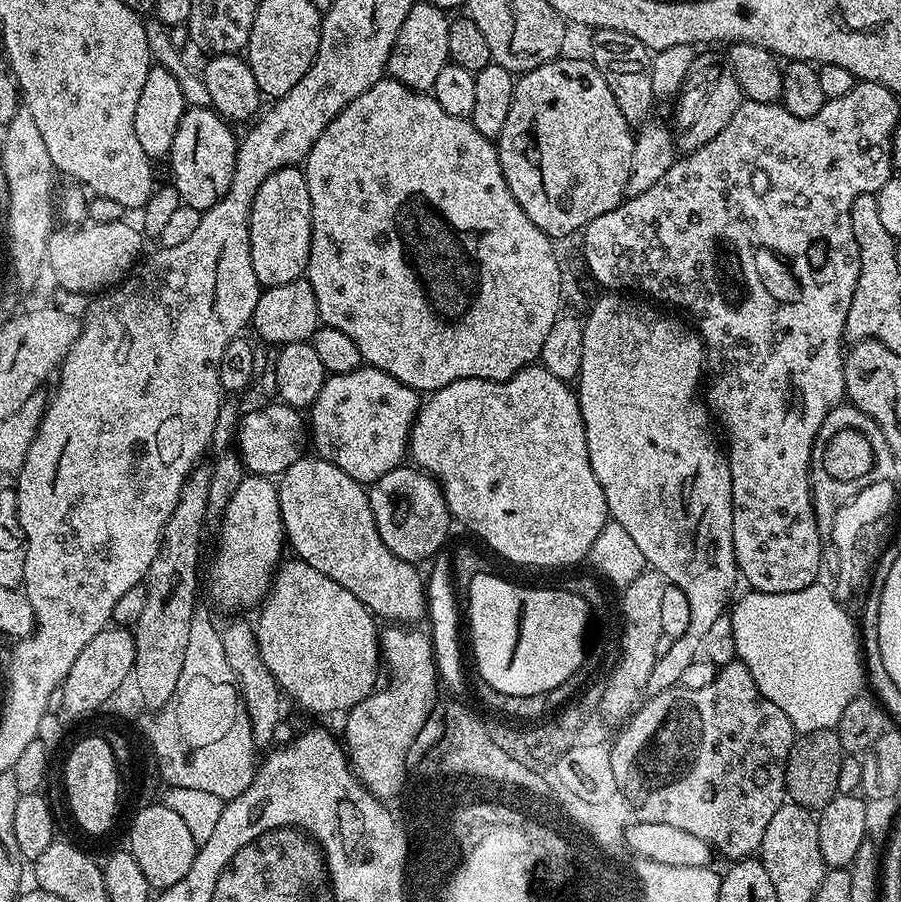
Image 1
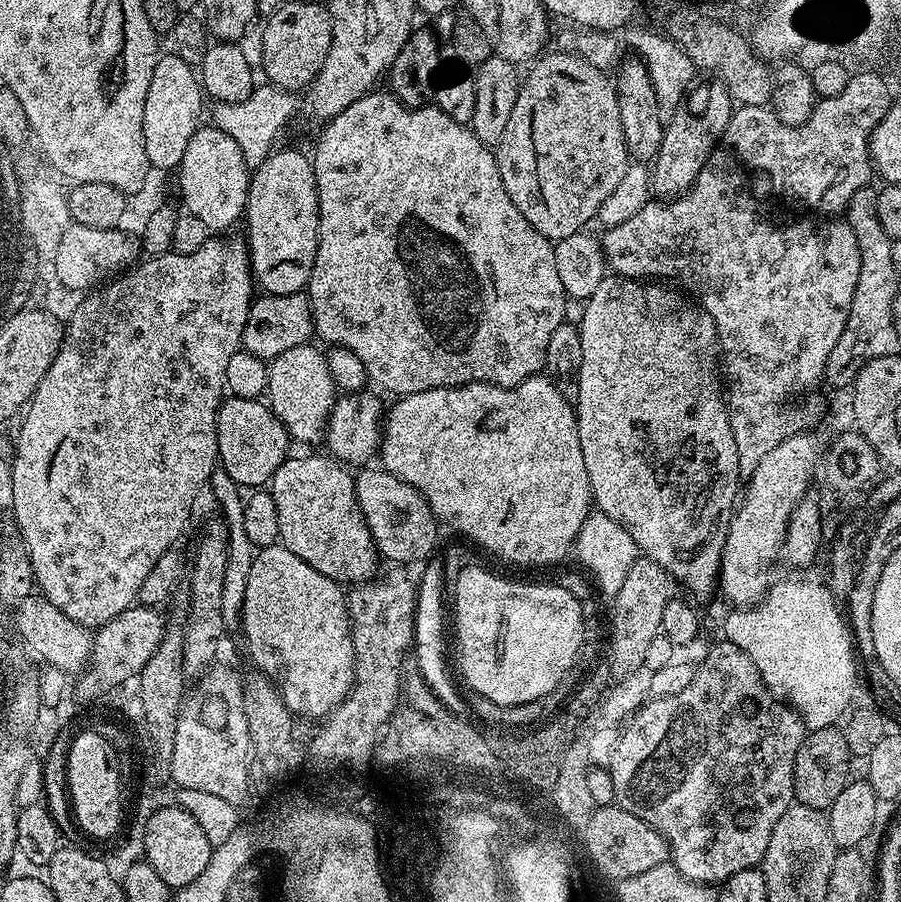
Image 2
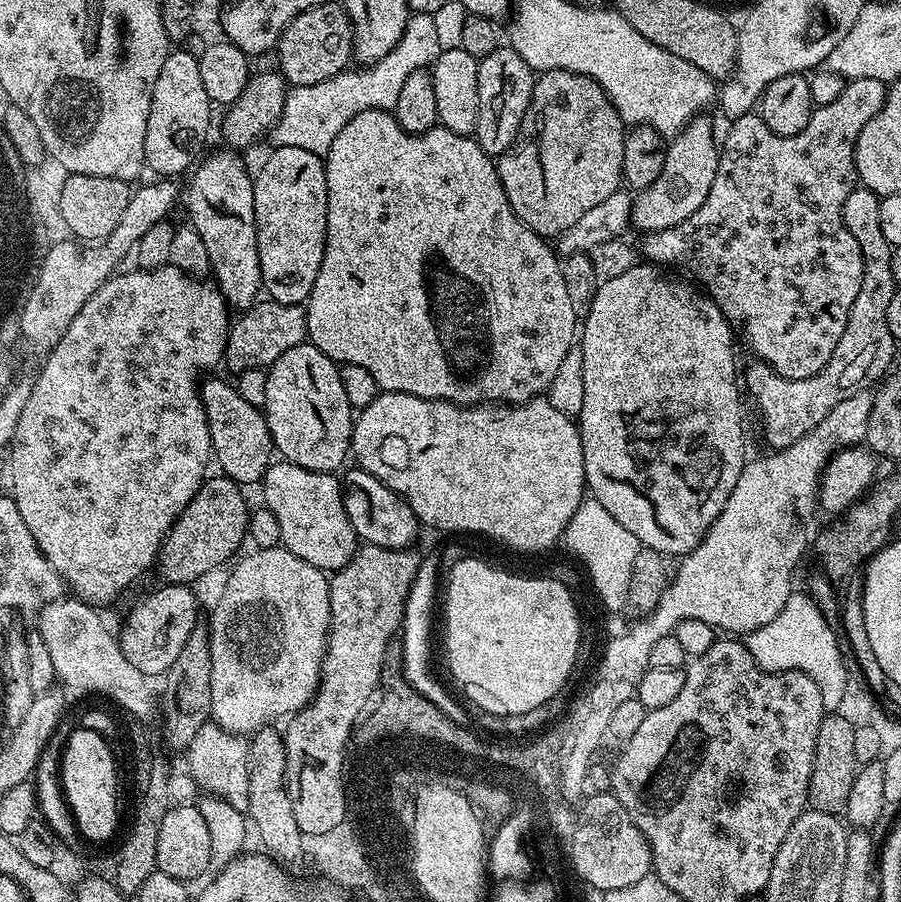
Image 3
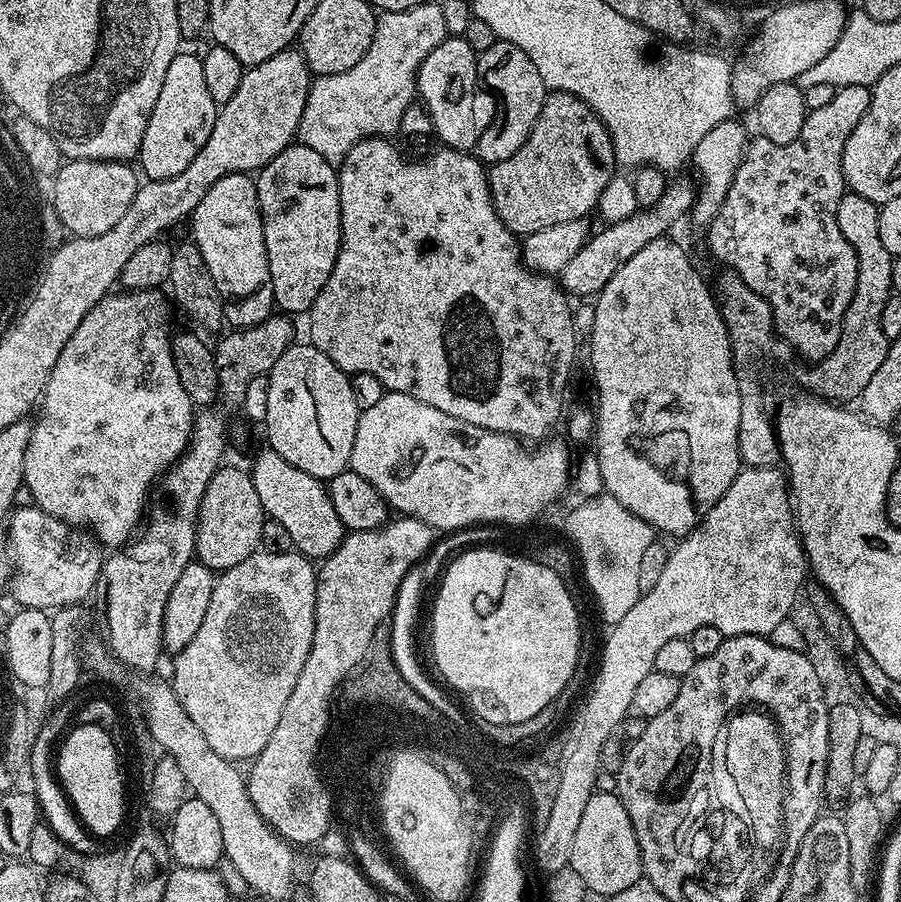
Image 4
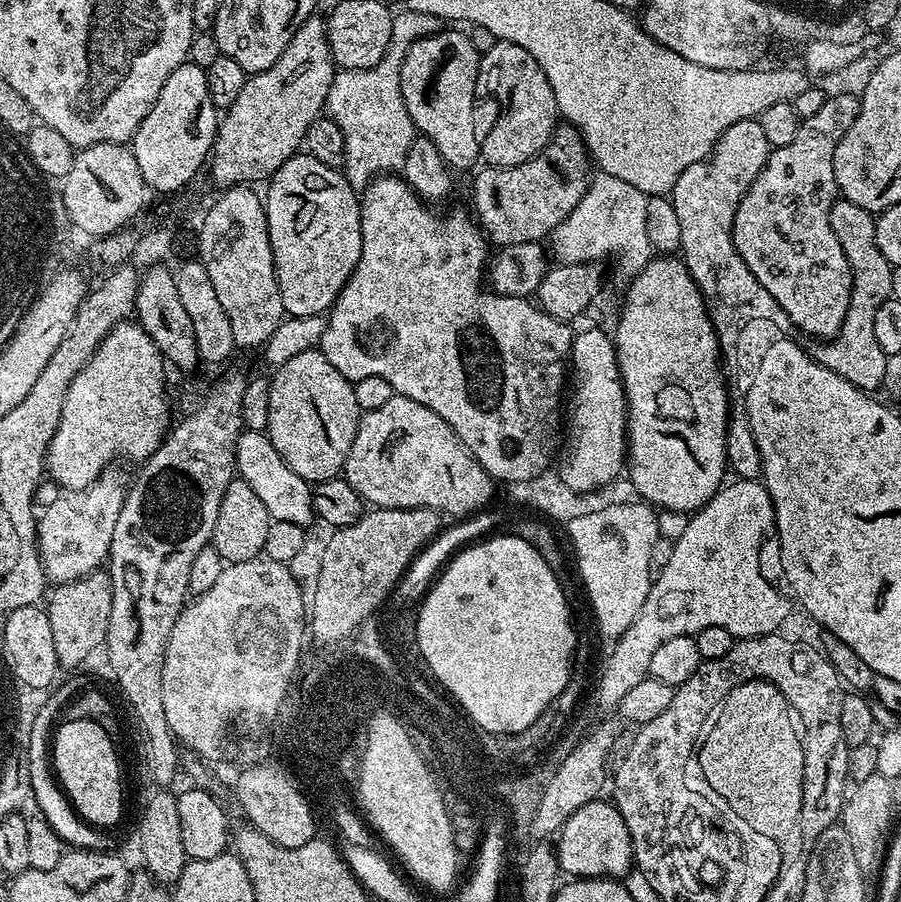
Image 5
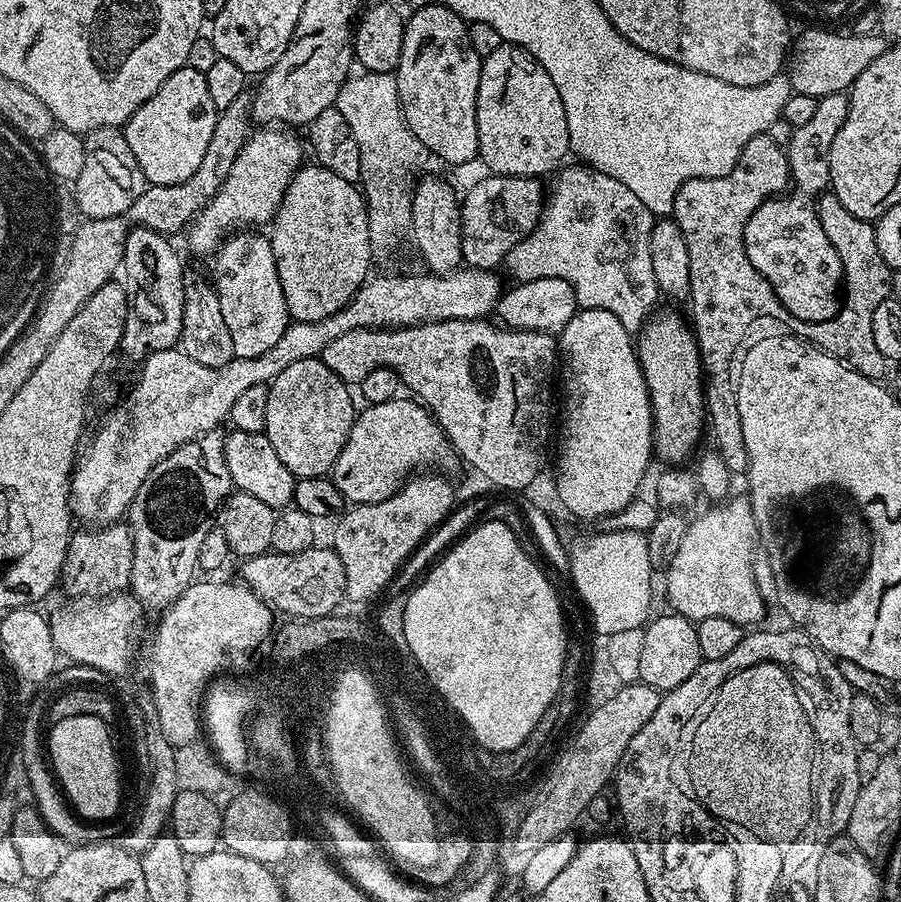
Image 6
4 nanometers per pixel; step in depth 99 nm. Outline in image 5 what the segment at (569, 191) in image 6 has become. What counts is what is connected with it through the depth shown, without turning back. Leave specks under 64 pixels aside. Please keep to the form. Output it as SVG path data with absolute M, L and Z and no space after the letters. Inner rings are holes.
M599 171L595 173L590 179L588 188L586 190L586 194L582 196L579 200L578 204L576 204L574 210L570 212L570 214L561 222L555 229L552 231L548 238L548 246L552 255L556 256L556 260L559 263L563 264L582 264L582 263L593 263L600 261L600 258L606 258L608 256L616 256L618 258L618 262L616 264L616 276L620 280L624 280L623 282L631 281L633 277L635 277L638 273L641 272L642 269L649 263L651 259L653 259L654 253L652 247L650 246L649 239L646 238L646 202L648 201L648 197L644 192L638 190L636 186L630 184L630 182L625 182L622 178L616 178L612 174L606 174L605 172Z

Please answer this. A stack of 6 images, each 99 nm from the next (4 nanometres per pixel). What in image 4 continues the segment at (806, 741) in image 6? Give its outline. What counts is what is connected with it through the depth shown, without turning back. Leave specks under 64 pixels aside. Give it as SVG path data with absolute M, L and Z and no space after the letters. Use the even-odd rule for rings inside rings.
M740 710L729 719L722 739L727 743L727 769L745 801L746 812L761 842L777 845L784 832L786 810L786 761L784 742L776 721L763 710Z

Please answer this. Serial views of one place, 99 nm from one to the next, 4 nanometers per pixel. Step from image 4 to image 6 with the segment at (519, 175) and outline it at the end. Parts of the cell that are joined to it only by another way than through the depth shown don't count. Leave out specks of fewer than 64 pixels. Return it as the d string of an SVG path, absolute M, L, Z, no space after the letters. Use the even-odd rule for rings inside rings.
M488 174L485 177L462 196L461 254L467 267L496 270L503 265L505 254L540 224L546 188L539 179L526 176Z

